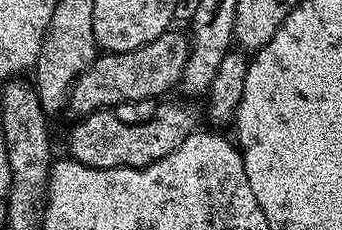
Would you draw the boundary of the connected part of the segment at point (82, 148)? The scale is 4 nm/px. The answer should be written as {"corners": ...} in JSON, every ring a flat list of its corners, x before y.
{"corners":[[162,103,155,107,154,117,148,122,139,124,120,122,120,118,116,118,112,110,103,110,81,117,77,123,78,125,70,132,69,155,93,168,146,168,153,160,172,154,172,150,176,150,178,144,184,142,184,138,188,138,199,127,197,114,189,112,184,105]]}

